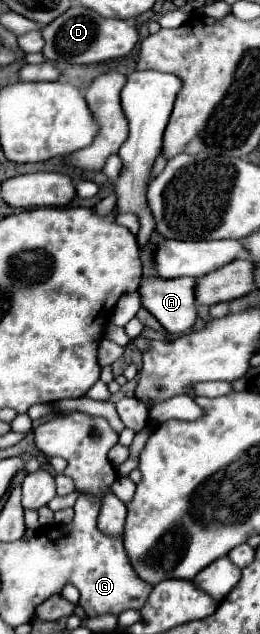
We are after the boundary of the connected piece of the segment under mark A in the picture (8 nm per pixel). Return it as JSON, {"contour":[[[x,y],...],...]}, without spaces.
{"contour":[[[145,276],[139,284],[141,306],[151,312],[159,324],[173,334],[189,330],[195,320],[195,278],[171,278]]]}

